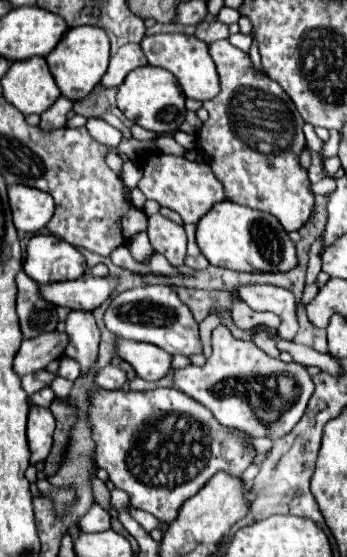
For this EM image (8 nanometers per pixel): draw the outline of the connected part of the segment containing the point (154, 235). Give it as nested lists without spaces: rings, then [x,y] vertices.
[[[153,214],[147,224],[147,234],[157,254],[163,254],[173,266],[183,266],[187,254],[187,236],[181,224],[175,224],[161,214]]]

